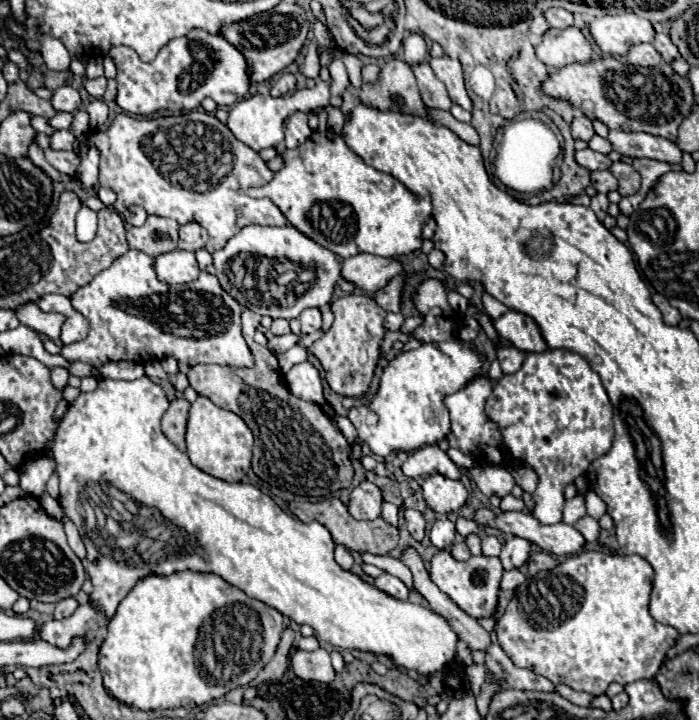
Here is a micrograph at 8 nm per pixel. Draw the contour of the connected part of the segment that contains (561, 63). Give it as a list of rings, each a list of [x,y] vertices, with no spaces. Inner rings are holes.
[[[576,26],[556,32],[550,28],[542,42],[536,46],[536,56],[552,68],[564,68],[568,64],[588,64],[592,60],[592,46],[588,38]]]

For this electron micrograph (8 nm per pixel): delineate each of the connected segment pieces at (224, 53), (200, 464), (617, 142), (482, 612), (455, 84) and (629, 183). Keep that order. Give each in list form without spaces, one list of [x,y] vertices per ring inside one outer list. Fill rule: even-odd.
[[[192,30],[188,36],[170,40],[154,62],[142,62],[128,46],[114,46],[108,56],[118,68],[116,104],[138,116],[152,116],[158,110],[194,110],[204,98],[212,98],[218,106],[232,106],[252,86],[246,58],[222,34],[204,30]]]
[[[198,396],[190,408],[186,432],[186,454],[196,468],[226,482],[240,482],[250,470],[253,444],[253,434],[240,416],[216,406],[204,396]]]
[[[610,130],[608,140],[612,142],[612,148],[616,152],[620,152],[622,156],[650,158],[650,160],[668,162],[668,164],[682,162],[680,148],[670,140],[660,140],[660,136],[648,136],[644,132]]]
[[[440,550],[434,558],[432,558],[432,568],[430,568],[430,578],[432,582],[450,596],[450,600],[454,600],[458,604],[458,608],[462,608],[466,614],[470,614],[472,618],[480,620],[480,618],[494,618],[496,608],[498,608],[498,594],[500,594],[500,578],[502,578],[502,564],[498,558],[488,558],[488,556],[472,556],[466,562],[458,562],[450,556],[450,552]]]
[[[448,56],[442,58],[430,58],[430,68],[434,70],[436,78],[444,82],[450,100],[458,106],[462,106],[464,110],[472,112],[472,100],[466,92],[466,84],[464,84],[464,76],[462,76],[462,66],[458,60],[452,60]]]
[[[614,162],[610,166],[610,172],[618,178],[618,192],[622,196],[632,196],[640,190],[640,174],[630,166],[630,164],[624,164],[624,162]]]

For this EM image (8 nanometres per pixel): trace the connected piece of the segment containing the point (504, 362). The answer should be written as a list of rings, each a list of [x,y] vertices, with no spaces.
[[[502,346],[502,348],[498,348],[498,360],[500,360],[502,372],[512,374],[512,372],[520,370],[520,366],[524,362],[524,354],[520,350],[516,350],[514,346]]]

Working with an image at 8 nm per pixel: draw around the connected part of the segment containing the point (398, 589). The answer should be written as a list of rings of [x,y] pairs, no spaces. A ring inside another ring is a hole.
[[[384,572],[380,578],[376,578],[374,584],[376,584],[380,590],[388,592],[390,596],[396,596],[396,598],[400,598],[400,600],[408,600],[410,588],[408,588],[400,578],[396,578],[396,576],[388,574],[388,572]]]

